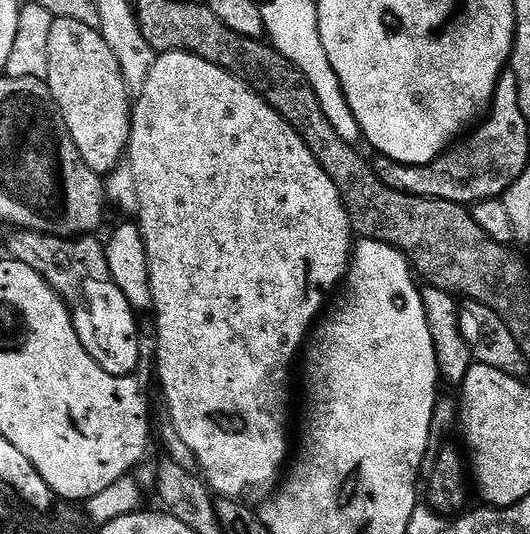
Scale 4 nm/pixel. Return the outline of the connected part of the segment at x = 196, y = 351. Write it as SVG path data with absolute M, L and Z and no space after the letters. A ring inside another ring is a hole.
M185 50L160 55L151 68L151 76L147 76L147 84L143 84L143 92L136 95L131 117L133 130L129 133L127 165L132 168L135 176L135 217L138 218L136 221L139 223L147 256L150 292L153 294L151 310L157 313L157 378L161 381L165 406L173 421L172 433L194 453L214 495L241 500L246 497L244 494L252 490L268 491L282 477L283 467L291 454L289 373L293 370L293 361L296 358L298 361L310 337L315 319L326 309L329 289L332 286L340 287L349 273L355 249L353 225L349 222L347 208L339 196L339 188L335 188L331 176L327 176L315 156L311 156L311 148L307 148L297 130L291 128L291 124L287 124L287 120L283 120L283 116L275 112L271 104L262 100L261 95L242 78L235 77L231 72L199 56Z

